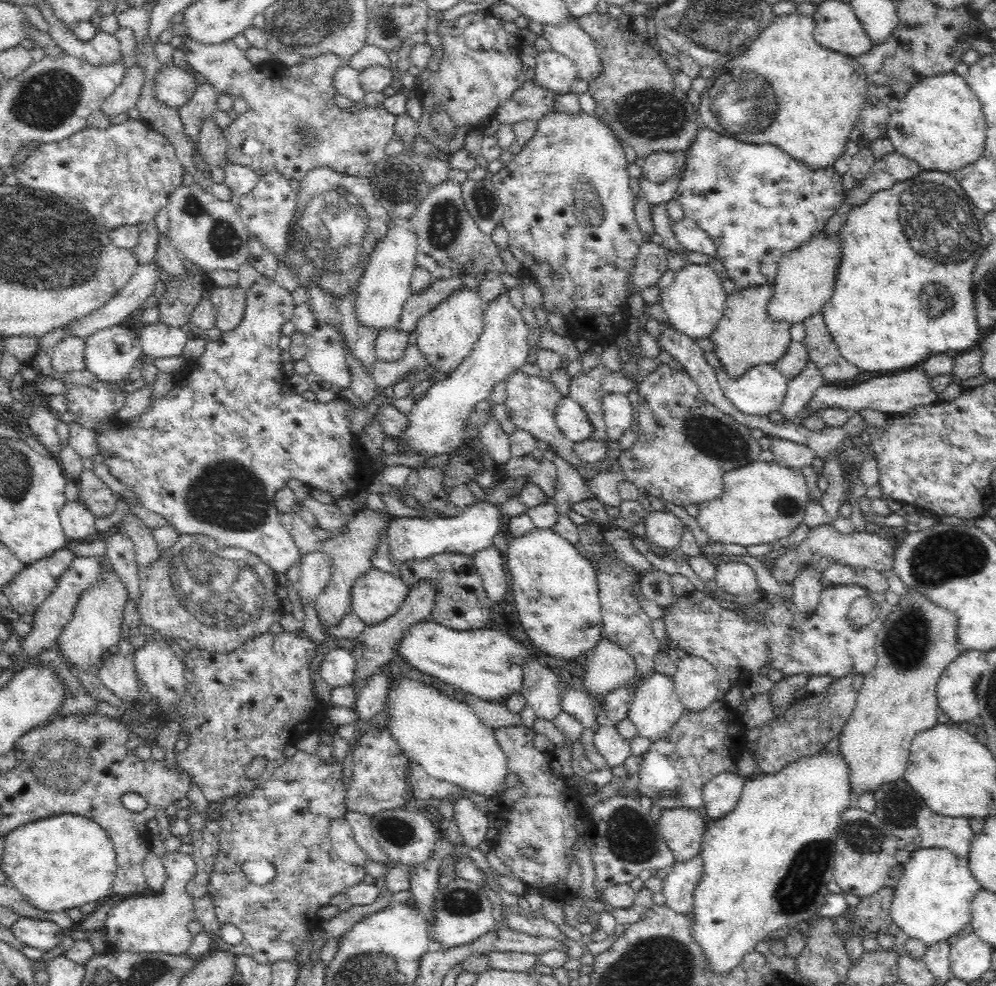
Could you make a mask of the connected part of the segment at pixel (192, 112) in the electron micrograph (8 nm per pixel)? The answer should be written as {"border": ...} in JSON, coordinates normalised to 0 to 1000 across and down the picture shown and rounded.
{"border":[[[204,84],[198,87],[192,100],[180,112],[183,135],[190,142],[190,146],[194,146],[196,150],[195,169],[205,177],[210,174],[210,168],[201,155],[200,134],[203,123],[211,119],[217,110],[219,95],[220,93],[211,84]]]}

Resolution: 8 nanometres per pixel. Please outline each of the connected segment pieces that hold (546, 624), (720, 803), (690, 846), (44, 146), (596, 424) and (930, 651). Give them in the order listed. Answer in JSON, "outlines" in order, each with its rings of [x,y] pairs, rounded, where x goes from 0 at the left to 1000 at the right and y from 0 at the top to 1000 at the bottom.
{"outlines":[[[[537,533],[526,544],[512,545],[508,559],[518,619],[534,653],[570,671],[594,660],[605,637],[599,581],[576,555],[553,537]]],[[[723,783],[706,797],[706,817],[714,831],[726,830],[743,811],[751,789],[740,783]]],[[[681,818],[666,820],[661,839],[678,876],[693,874],[703,865],[709,843],[707,828],[700,820]]],[[[129,121],[124,126],[110,126],[108,132],[96,132],[96,130],[88,130],[88,132],[86,132],[84,130],[59,144],[42,145],[38,150],[32,152],[29,157],[15,169],[15,178],[18,180],[20,185],[25,186],[26,189],[33,190],[36,193],[72,200],[75,205],[80,205],[81,209],[89,214],[90,217],[94,218],[94,221],[97,221],[98,225],[109,234],[117,232],[118,229],[137,229],[138,227],[143,227],[143,225],[154,225],[161,211],[167,209],[170,197],[177,193],[179,189],[183,188],[183,167],[177,160],[175,150],[171,147],[170,141],[168,141],[166,137],[153,134],[147,126],[139,124],[139,121]]],[[[596,373],[594,377],[590,377],[590,379],[584,379],[584,377],[582,377],[582,379],[574,385],[574,389],[572,389],[571,394],[571,403],[575,404],[584,416],[586,416],[589,426],[593,429],[594,438],[592,438],[590,445],[610,450],[612,446],[606,429],[603,404],[609,399],[631,400],[631,398],[636,394],[636,389],[640,388],[638,381],[638,379],[633,380],[630,377],[626,383],[622,383],[622,378],[612,377],[610,373]]],[[[911,595],[911,602],[903,605],[885,639],[881,641],[878,659],[880,673],[871,684],[866,685],[866,695],[857,720],[840,745],[841,761],[851,774],[853,801],[862,808],[867,804],[878,805],[888,795],[906,790],[917,748],[941,735],[944,723],[940,704],[942,688],[965,660],[961,651],[961,624],[934,611],[933,606],[916,595]]]]}

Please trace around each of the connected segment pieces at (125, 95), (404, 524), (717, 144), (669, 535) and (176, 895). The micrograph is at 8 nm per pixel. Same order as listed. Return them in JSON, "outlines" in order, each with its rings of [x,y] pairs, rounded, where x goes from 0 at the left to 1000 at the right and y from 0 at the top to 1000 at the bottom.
{"outlines":[[[[135,66],[123,77],[122,83],[114,90],[114,93],[102,104],[101,114],[108,121],[136,110],[139,95],[143,87],[143,70]]],[[[479,508],[459,524],[407,524],[394,525],[389,533],[391,561],[398,573],[408,568],[422,568],[442,560],[477,562],[495,552],[494,546],[505,537],[502,513],[489,508]]],[[[702,127],[700,138],[688,153],[687,170],[678,201],[684,207],[686,219],[697,222],[715,242],[719,248],[716,262],[726,268],[728,280],[737,285],[740,294],[775,289],[786,259],[805,249],[815,238],[825,236],[829,223],[848,205],[845,177],[836,168],[817,173],[808,164],[773,146],[747,145],[731,136]]],[[[657,518],[649,523],[645,547],[657,557],[678,558],[683,555],[687,530],[674,518]]],[[[170,864],[162,870],[167,880],[169,892],[165,903],[157,909],[141,909],[138,911],[114,910],[114,917],[107,926],[105,939],[107,949],[112,955],[111,966],[148,966],[183,969],[191,959],[193,947],[189,937],[197,932],[194,913],[188,907],[187,899],[196,888],[194,866]]]]}

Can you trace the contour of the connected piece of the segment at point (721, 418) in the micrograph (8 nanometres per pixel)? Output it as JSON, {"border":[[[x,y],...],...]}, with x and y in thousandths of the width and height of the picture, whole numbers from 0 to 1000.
{"border":[[[663,369],[643,387],[640,405],[642,432],[639,434],[639,446],[632,454],[623,456],[616,467],[608,462],[606,467],[583,469],[582,473],[578,473],[576,478],[583,482],[587,490],[596,487],[606,476],[613,478],[616,472],[620,472],[628,488],[637,491],[644,502],[654,502],[669,512],[688,514],[721,505],[726,499],[726,484],[733,477],[739,477],[763,465],[763,451],[753,441],[753,435],[711,408],[690,378],[675,374],[671,369]]]}

